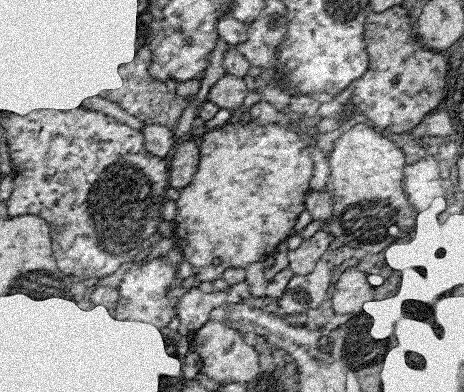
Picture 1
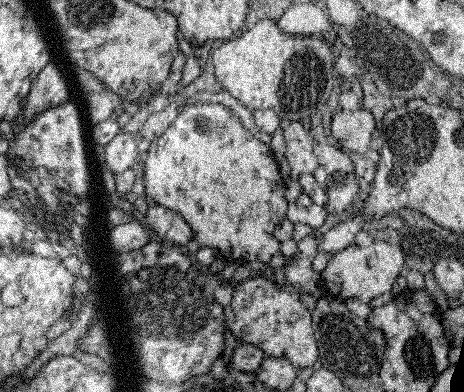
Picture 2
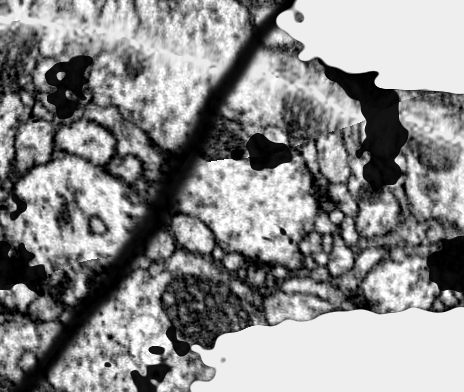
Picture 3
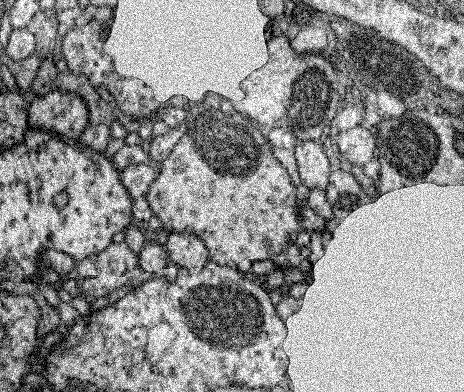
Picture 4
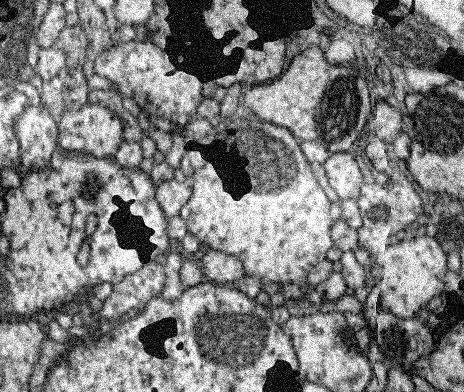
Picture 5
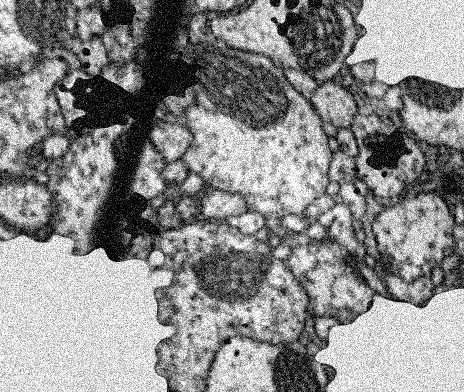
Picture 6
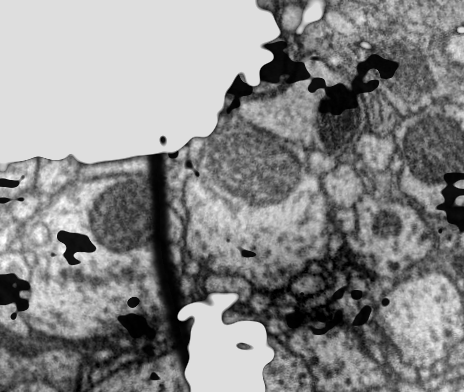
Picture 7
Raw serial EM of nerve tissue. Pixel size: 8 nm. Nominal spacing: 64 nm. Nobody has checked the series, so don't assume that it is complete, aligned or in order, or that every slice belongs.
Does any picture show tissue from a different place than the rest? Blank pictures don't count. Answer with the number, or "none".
none

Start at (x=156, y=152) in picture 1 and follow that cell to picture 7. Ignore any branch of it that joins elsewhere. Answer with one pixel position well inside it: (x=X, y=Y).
(x=187, y=288)

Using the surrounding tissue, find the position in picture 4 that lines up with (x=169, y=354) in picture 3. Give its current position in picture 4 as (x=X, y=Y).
(x=184, y=357)

